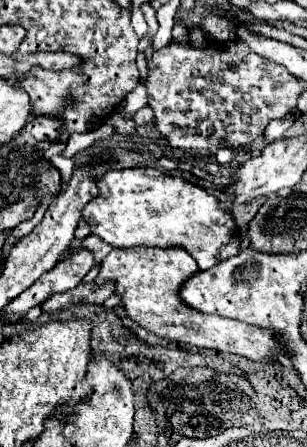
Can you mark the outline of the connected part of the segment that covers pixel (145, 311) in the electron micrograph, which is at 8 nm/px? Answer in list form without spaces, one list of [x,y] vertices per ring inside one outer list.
[[[114,248],[102,260],[100,274],[94,282],[104,284],[106,280],[112,280],[116,284],[116,294],[124,300],[128,316],[156,336],[198,348],[238,354],[260,364],[276,364],[276,358],[284,354],[276,330],[256,328],[252,324],[222,316],[200,314],[182,302],[182,282],[192,278],[196,272],[200,272],[200,268],[184,248]]]

